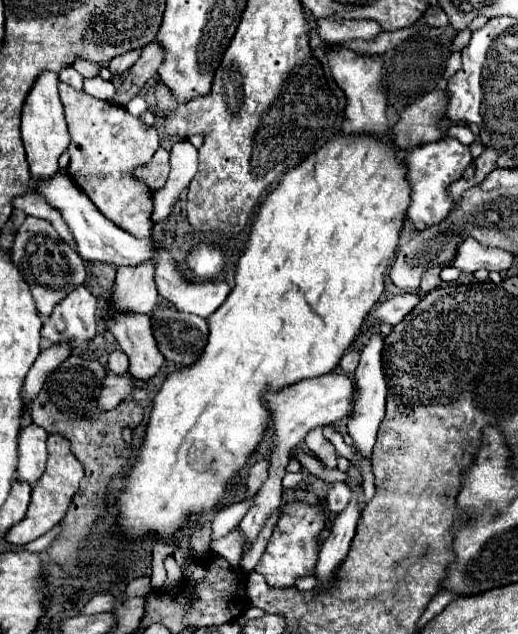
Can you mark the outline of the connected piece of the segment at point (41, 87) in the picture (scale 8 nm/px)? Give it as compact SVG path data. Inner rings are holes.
M44 71L34 83L32 91L22 109L22 141L26 149L26 159L30 165L30 173L34 177L50 177L58 171L58 157L70 145L70 135L66 129L62 103L58 99L58 77L56 73Z

